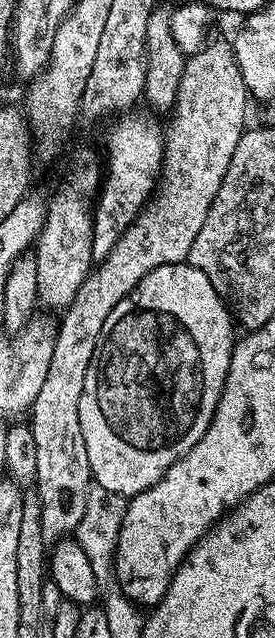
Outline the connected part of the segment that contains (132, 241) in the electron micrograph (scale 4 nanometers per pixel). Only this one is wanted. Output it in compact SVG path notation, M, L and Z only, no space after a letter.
M209 43L200 52L185 59L178 82L176 107L171 117L172 129L167 129L164 137L164 163L160 165L158 187L153 191L151 200L145 204L144 211L136 215L135 222L124 231L122 238L118 238L114 250L110 250L110 254L99 261L95 270L84 279L78 294L74 296L74 302L63 309L61 316L64 317L61 318L60 325L55 325L49 369L43 379L42 390L30 409L32 444L38 454L34 491L40 496L40 521L45 545L53 546L60 540L71 537L78 522L82 522L82 510L86 510L86 498L93 478L90 462L86 458L86 442L82 442L82 426L78 422L78 402L82 402L86 370L90 370L90 358L94 358L102 326L106 318L110 318L110 310L114 310L114 306L118 306L122 298L129 296L138 286L138 282L146 278L146 274L158 270L160 266L183 264L187 261L190 246L194 246L194 238L198 238L198 230L202 230L202 222L206 222L206 214L210 214L210 202L214 202L214 194L218 194L218 186L222 186L222 178L226 178L226 170L230 170L230 158L234 158L234 150L246 131L244 111L247 110L248 103L248 88L244 85L234 53L227 43Z

